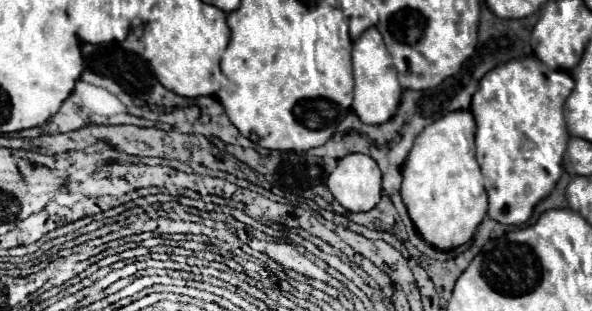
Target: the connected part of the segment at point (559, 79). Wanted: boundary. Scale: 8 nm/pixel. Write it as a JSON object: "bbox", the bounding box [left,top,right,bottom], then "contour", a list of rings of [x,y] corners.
{"bbox":[470,57,574,225],"contour":[[[520,57],[488,71],[472,97],[470,111],[476,119],[476,159],[488,191],[488,217],[504,225],[520,225],[530,219],[534,205],[548,197],[562,175],[562,155],[566,151],[568,129],[564,123],[564,101],[574,89],[574,79],[566,71],[546,67],[538,57]]]}

